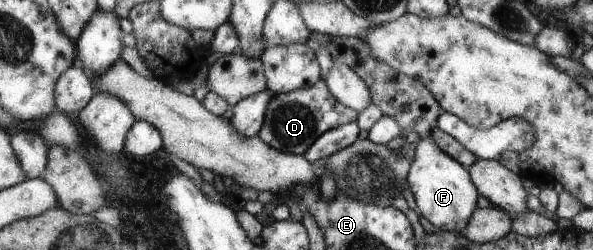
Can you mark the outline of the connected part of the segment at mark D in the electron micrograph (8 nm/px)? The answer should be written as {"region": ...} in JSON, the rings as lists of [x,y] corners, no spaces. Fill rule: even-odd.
{"region":[[[321,77],[313,86],[273,95],[265,113],[264,127],[257,136],[274,149],[302,156],[317,137],[338,126],[355,122],[358,114],[358,111],[339,102]]]}

